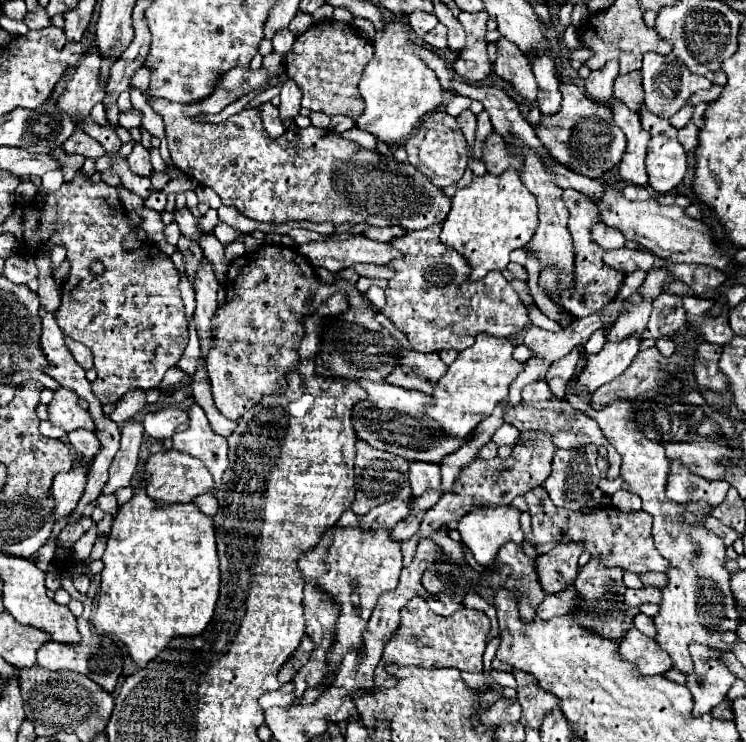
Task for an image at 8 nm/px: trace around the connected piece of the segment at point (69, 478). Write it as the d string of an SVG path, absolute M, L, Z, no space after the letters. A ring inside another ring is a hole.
M72 468L72 472L58 474L52 484L52 498L54 498L54 520L66 518L78 504L86 486L86 472L82 468Z

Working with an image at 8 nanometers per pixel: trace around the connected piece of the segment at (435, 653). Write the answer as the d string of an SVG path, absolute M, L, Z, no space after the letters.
M418 596L402 608L400 628L384 644L380 664L374 670L378 688L394 688L398 680L388 674L386 666L418 666L418 668L458 668L466 672L482 672L482 654L490 634L490 620L482 610L460 606L452 616L434 614Z

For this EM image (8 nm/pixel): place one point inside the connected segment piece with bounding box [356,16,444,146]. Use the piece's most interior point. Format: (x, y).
(398, 88)

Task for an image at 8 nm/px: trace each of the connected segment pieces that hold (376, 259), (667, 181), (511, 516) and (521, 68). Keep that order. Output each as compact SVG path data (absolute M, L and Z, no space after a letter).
M350 236L348 240L324 240L324 242L306 242L298 246L298 252L314 262L314 266L322 266L330 272L338 272L350 268L356 262L368 264L388 264L396 256L400 256L388 244L374 242L366 236Z
M644 106L640 108L640 120L652 134L646 156L646 170L650 178L648 184L656 192L666 194L674 190L686 174L686 152L676 138L676 128L668 120L644 112Z
M498 506L498 508L474 508L472 512L468 512L460 524L458 524L458 532L462 536L462 542L472 550L474 558L478 564L482 566L490 566L494 564L494 558L498 554L498 550L506 544L506 542L514 542L514 544L522 544L524 542L524 532L520 528L520 510L512 508L512 506Z
M500 38L496 42L496 62L494 62L494 72L508 80L522 98L526 98L528 102L536 100L536 80L532 74L532 68L528 64L528 58L524 56L524 52L520 52L520 48L504 38Z

